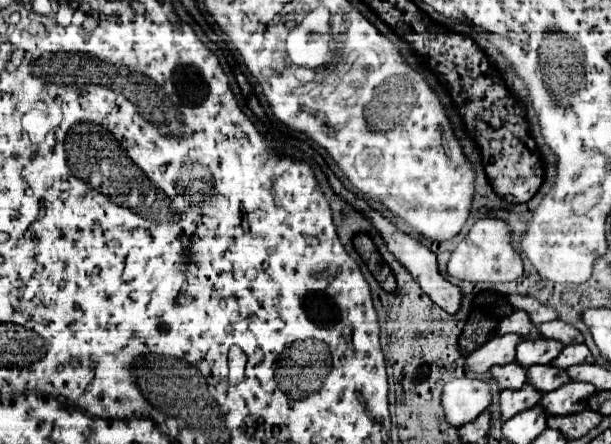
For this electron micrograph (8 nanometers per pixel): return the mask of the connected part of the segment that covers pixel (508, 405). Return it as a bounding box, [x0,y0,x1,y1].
[499,384,541,422]

